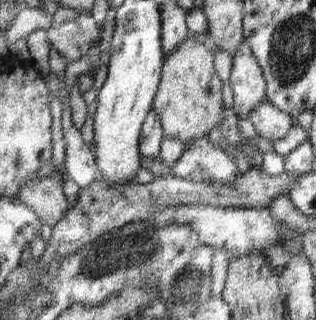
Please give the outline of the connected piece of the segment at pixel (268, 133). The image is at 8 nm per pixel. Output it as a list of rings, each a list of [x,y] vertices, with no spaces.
[[[266,100],[252,112],[249,120],[255,126],[257,134],[267,140],[277,142],[287,138],[293,126],[290,114],[279,110],[271,101]]]

